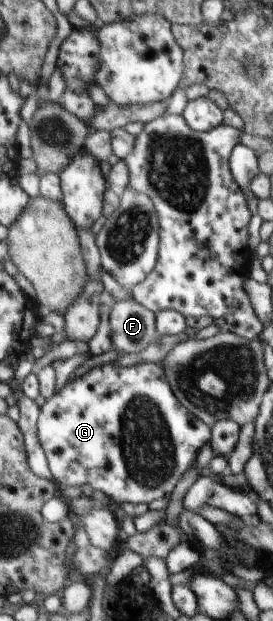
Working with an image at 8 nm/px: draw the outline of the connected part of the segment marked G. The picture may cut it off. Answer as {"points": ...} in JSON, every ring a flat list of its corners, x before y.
{"points":[[141,361,133,367,121,367,110,363,101,367,94,367,94,369,83,375,82,378,66,384,60,392,55,393,45,402,42,407,39,407,37,435,40,446,46,455,53,479,59,487,88,484,94,490,104,493,112,502,113,507,117,504,119,505,119,503,149,504,155,499,164,498,166,494,172,492,183,473,191,465,196,465,199,449,205,443,210,442,211,439,211,428,207,427,201,420,195,418,193,414,190,414,190,411,187,411,179,403,179,400,174,397,173,392,163,377,163,370,160,364]]}

